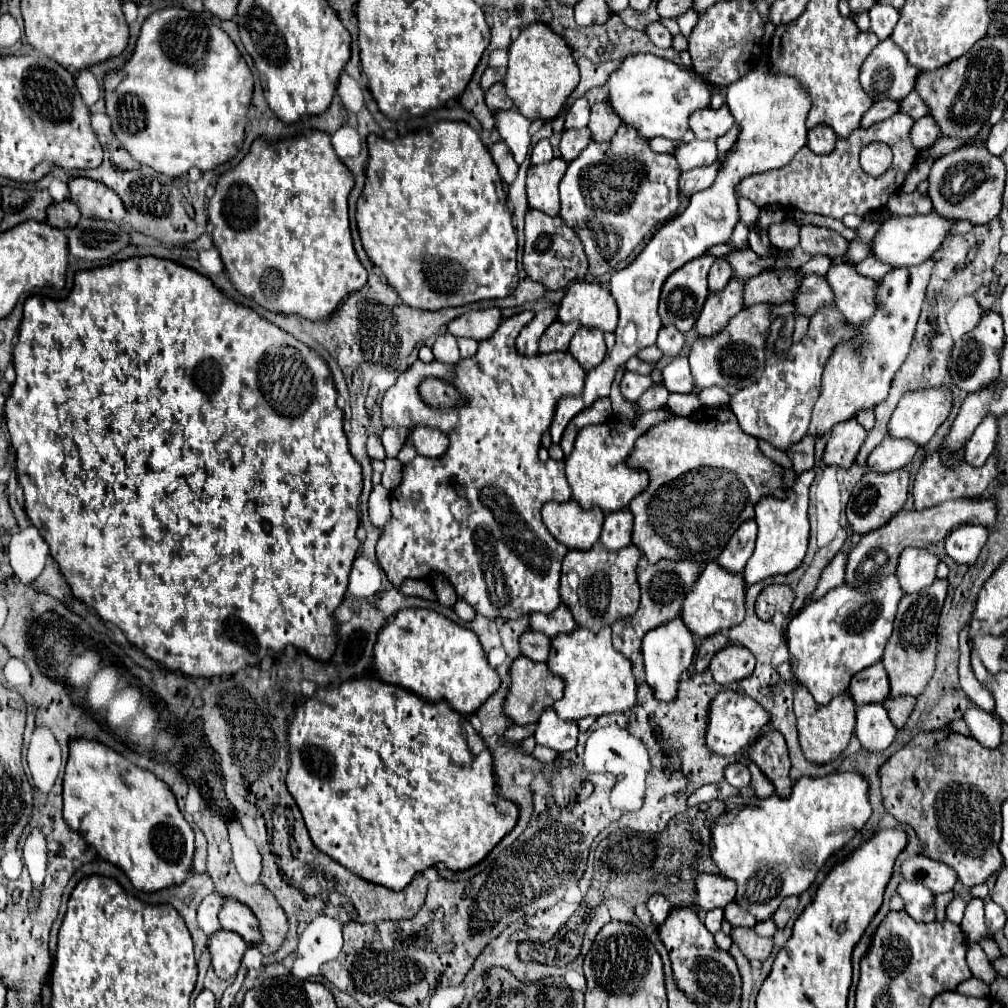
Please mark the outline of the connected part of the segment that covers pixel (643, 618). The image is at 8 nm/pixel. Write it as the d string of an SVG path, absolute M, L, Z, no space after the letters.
M641 558L637 562L637 580L639 580L639 588L641 588L641 604L633 616L621 618L619 622L615 622L611 626L615 650L619 650L627 658L631 658L631 654L641 650L641 640L649 630L653 630L655 626L663 626L663 624L671 622L673 618L677 618L687 592L693 588L693 584L699 578L699 572L701 572L701 564L695 560L679 560L679 562L677 560L661 560L657 564L649 564L647 558Z

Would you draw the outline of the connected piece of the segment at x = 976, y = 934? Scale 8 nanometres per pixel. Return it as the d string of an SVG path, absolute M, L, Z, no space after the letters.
M973 898L969 904L967 904L967 910L965 910L965 916L963 916L963 922L961 922L961 930L965 932L965 936L971 940L971 942L981 942L983 938L991 938L993 940L993 932L987 928L985 924L985 916L983 916L983 900L979 898Z

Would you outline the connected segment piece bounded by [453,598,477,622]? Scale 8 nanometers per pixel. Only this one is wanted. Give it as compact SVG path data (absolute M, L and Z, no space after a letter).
M459 598L459 600L455 602L453 610L455 610L457 616L459 616L461 620L465 620L465 622L471 622L471 620L475 618L475 614L477 614L477 612L475 612L475 610L473 610L473 608L463 600L463 598Z

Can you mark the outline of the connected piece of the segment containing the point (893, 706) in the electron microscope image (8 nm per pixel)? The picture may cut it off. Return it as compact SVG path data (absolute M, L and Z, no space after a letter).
M887 696L887 698L883 700L883 706L887 708L887 714L889 714L891 722L893 722L897 728L905 726L905 722L907 722L911 710L913 710L913 704L915 704L915 698L913 698L913 696L899 696L899 698L895 698L895 700L893 700L891 696Z

